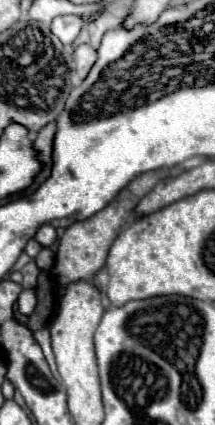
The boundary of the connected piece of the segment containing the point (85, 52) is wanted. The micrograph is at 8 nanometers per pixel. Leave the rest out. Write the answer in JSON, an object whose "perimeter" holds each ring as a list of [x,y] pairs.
{"perimeter":[[[82,44],[74,50],[74,62],[76,62],[76,74],[84,80],[90,72],[90,68],[94,66],[96,62],[96,50],[88,44]]]}

